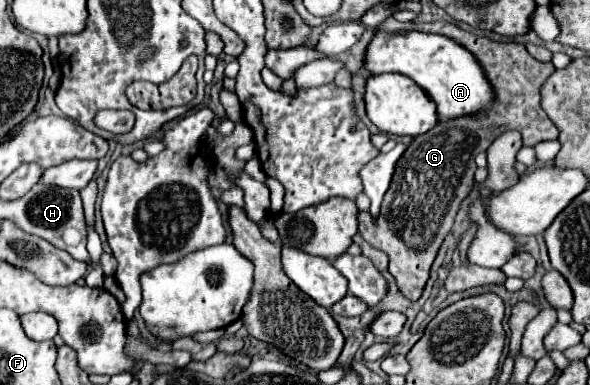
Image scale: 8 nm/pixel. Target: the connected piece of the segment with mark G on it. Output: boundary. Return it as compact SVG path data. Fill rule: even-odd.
M390 17L384 25L384 31L426 31L438 33L454 39L458 45L466 47L480 67L484 69L486 79L494 85L494 103L486 113L456 117L448 121L438 121L424 135L412 137L404 155L398 159L392 183L384 195L380 215L372 217L370 213L358 215L358 231L360 235L376 249L384 251L390 257L390 273L396 279L402 279L402 293L410 301L418 301L422 289L428 281L430 265L454 225L456 211L460 203L466 199L476 163L474 157L480 151L486 151L488 145L500 137L506 129L518 127L538 127L538 141L558 139L556 125L548 119L548 115L540 107L540 85L554 71L552 63L540 63L532 59L524 45L518 43L494 43L486 37L478 37L474 33L462 31L452 23L434 21L434 23L400 23ZM528 109L536 111L536 117L528 115Z

